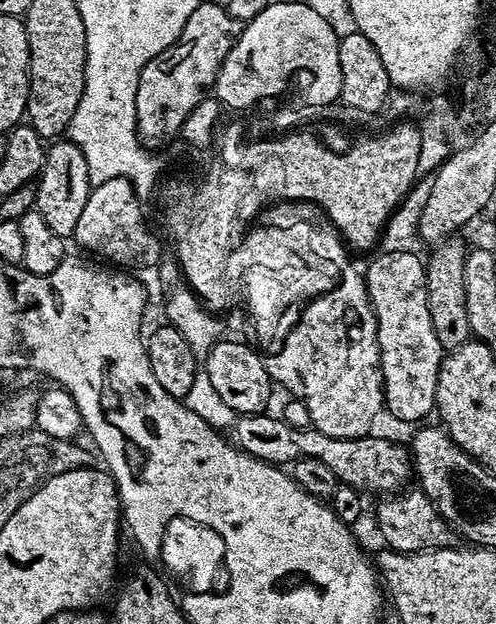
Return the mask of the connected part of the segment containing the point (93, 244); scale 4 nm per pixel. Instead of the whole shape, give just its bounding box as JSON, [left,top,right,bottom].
[72,178,163,268]

